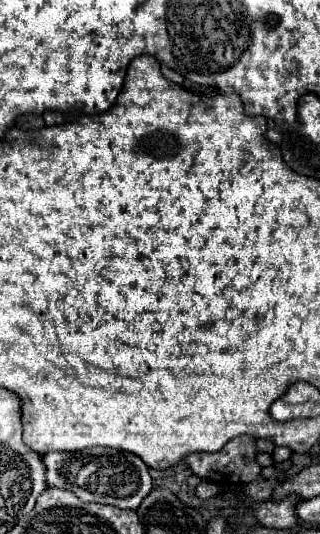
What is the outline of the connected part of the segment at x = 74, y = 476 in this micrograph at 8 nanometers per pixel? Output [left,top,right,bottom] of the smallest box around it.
[41,447,153,509]

